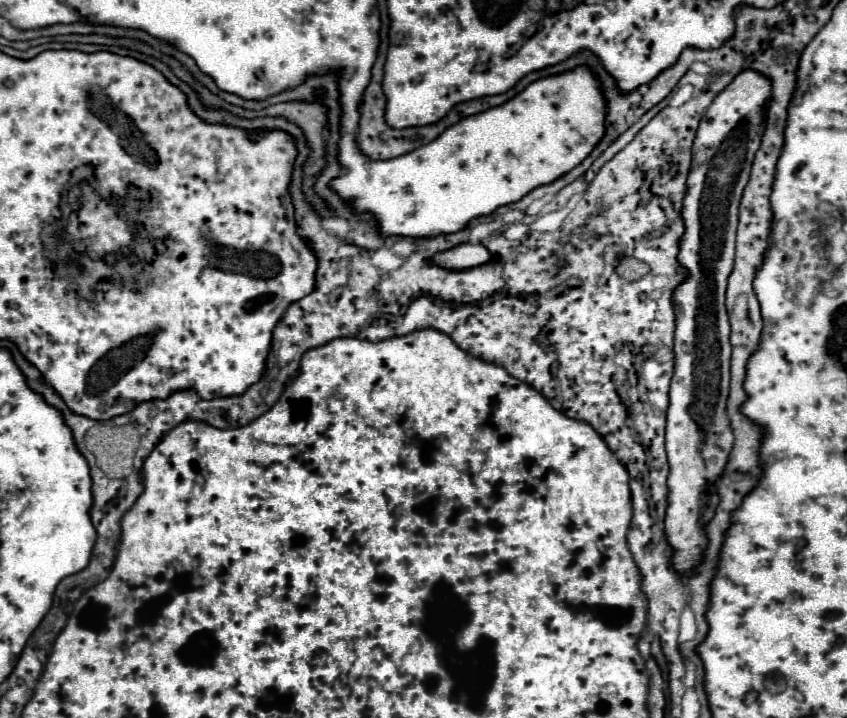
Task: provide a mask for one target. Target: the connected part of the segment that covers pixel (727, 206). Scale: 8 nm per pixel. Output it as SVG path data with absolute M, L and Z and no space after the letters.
M740 72L740 76L736 76L736 80L732 80L732 84L728 84L724 88L724 92L720 92L720 96L716 96L716 100L712 102L712 106L706 110L706 116L700 120L696 138L694 138L694 146L692 146L692 164L690 164L690 172L688 172L688 180L686 180L686 196L682 202L682 220L684 220L684 234L680 238L680 250L678 250L678 264L686 270L686 278L674 288L672 292L672 304L674 304L674 314L676 314L676 332L674 332L674 356L676 356L676 366L674 366L674 376L672 376L672 386L670 386L670 408L668 408L668 426L666 426L666 452L668 452L668 462L670 462L670 476L668 476L668 514L666 514L666 536L670 546L674 548L674 556L672 556L672 564L676 564L676 570L682 576L688 576L688 572L700 564L702 560L702 552L708 544L708 538L704 536L704 524L712 518L712 512L716 510L718 504L718 494L716 494L716 480L720 478L724 464L728 460L728 452L732 450L732 430L730 430L730 422L726 418L726 398L728 398L728 382L730 382L730 322L728 322L728 312L726 312L726 286L728 286L728 276L734 268L734 238L736 238L736 226L738 226L738 206L740 206L740 198L744 192L744 186L748 182L750 176L750 166L756 154L756 148L760 148L760 138L762 138L762 128L764 128L764 110L768 106L768 80L764 80L764 76L760 76L758 72Z

